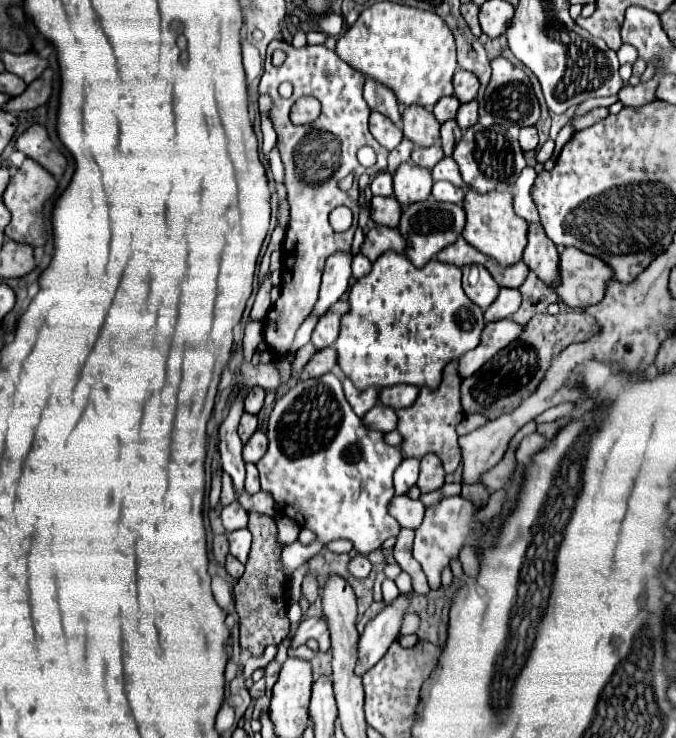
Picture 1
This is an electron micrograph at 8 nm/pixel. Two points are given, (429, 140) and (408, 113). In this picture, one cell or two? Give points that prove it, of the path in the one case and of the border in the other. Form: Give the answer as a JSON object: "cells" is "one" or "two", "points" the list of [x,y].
{"cells":"one","points":[[413,134]]}

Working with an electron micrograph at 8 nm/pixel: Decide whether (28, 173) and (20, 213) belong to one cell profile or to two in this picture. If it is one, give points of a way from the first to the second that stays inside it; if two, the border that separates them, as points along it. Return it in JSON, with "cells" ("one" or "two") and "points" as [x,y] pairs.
{"cells":"one","points":[[26,187],[19,206]]}

